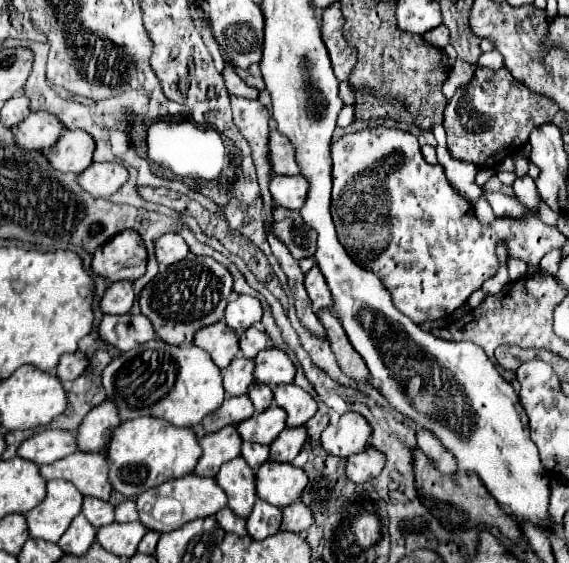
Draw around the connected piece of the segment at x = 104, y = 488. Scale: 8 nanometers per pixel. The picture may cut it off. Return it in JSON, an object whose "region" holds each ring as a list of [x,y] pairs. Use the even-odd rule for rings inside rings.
{"region":[[[72,453],[56,463],[42,465],[40,475],[46,481],[66,479],[82,495],[96,497],[102,501],[108,501],[112,491],[108,481],[108,465],[100,453]]]}

